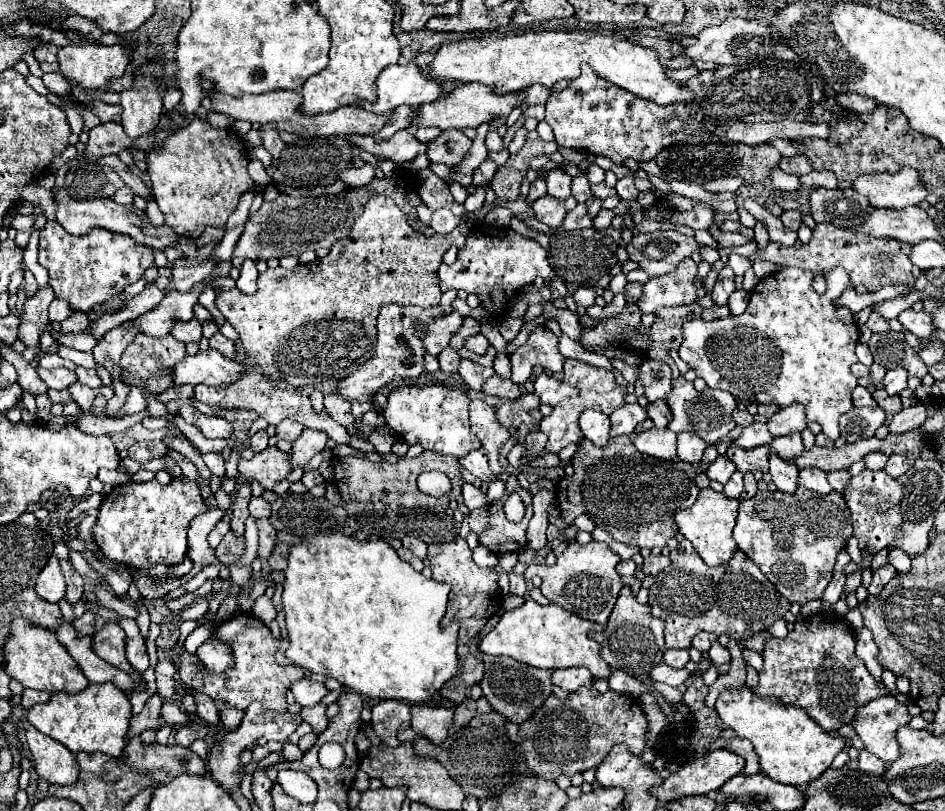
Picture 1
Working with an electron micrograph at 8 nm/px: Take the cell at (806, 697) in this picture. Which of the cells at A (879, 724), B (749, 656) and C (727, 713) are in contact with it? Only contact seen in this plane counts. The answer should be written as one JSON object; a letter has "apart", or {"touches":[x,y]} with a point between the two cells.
{"A":{"touches":[867,703]},"B":{"touches":[763,663]},"C":{"touches":[795,707]}}

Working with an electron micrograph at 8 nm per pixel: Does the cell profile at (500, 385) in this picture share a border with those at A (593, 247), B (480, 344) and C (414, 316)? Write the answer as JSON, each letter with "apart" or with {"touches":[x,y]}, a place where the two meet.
{"A":"apart","B":"apart","C":"apart"}

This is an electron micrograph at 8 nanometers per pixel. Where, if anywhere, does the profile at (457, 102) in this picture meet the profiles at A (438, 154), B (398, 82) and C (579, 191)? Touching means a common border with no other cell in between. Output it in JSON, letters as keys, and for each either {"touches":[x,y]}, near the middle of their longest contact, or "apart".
{"A":{"touches":[451,130]},"B":{"touches":[429,102]},"C":"apart"}

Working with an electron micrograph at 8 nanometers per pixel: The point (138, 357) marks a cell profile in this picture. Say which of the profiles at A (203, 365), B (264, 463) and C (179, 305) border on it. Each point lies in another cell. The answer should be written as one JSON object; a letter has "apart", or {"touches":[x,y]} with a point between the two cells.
{"A":{"touches":[174,367]},"B":"apart","C":{"touches":[152,335]}}

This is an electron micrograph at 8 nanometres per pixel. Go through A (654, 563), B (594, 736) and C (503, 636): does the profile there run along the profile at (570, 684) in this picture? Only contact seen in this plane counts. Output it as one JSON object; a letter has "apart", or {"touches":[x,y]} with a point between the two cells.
{"A":"apart","B":{"touches":[579,688]},"C":{"touches":[576,666]}}

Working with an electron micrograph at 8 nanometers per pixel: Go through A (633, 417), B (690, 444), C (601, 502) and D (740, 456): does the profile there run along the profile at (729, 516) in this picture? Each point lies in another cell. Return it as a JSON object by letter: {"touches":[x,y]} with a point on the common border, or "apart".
{"A":"apart","B":"apart","C":{"touches":[684,509]},"D":"apart"}

